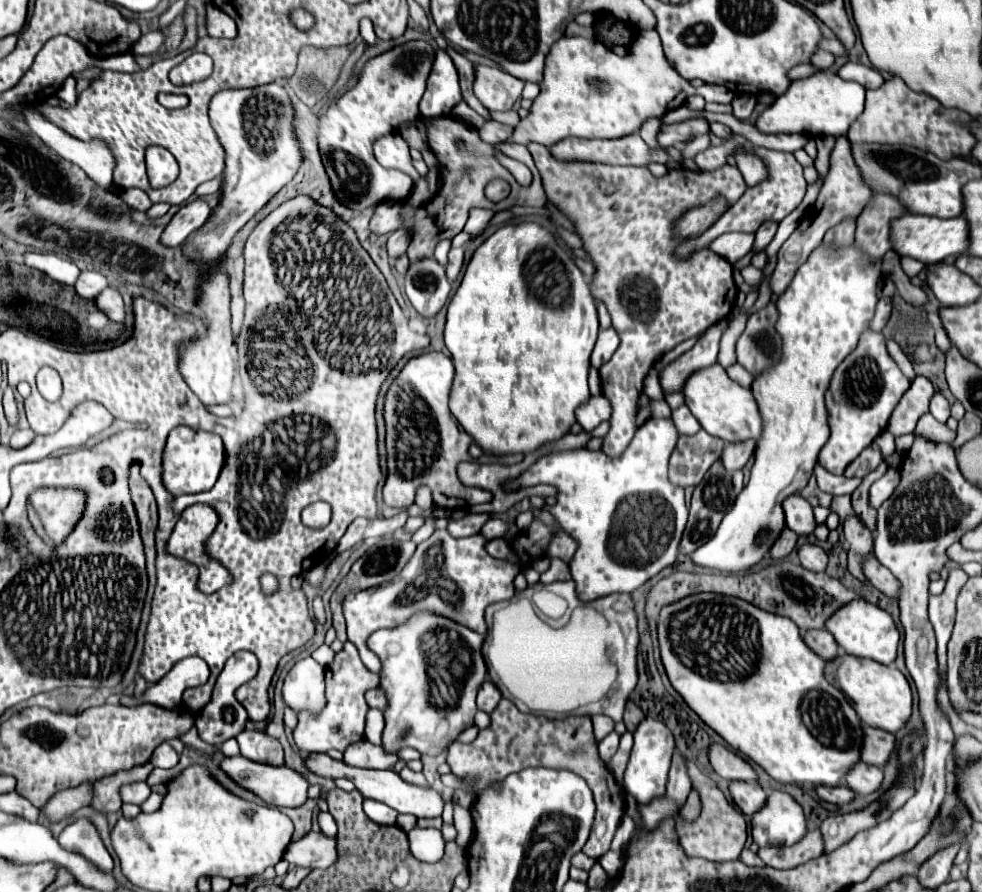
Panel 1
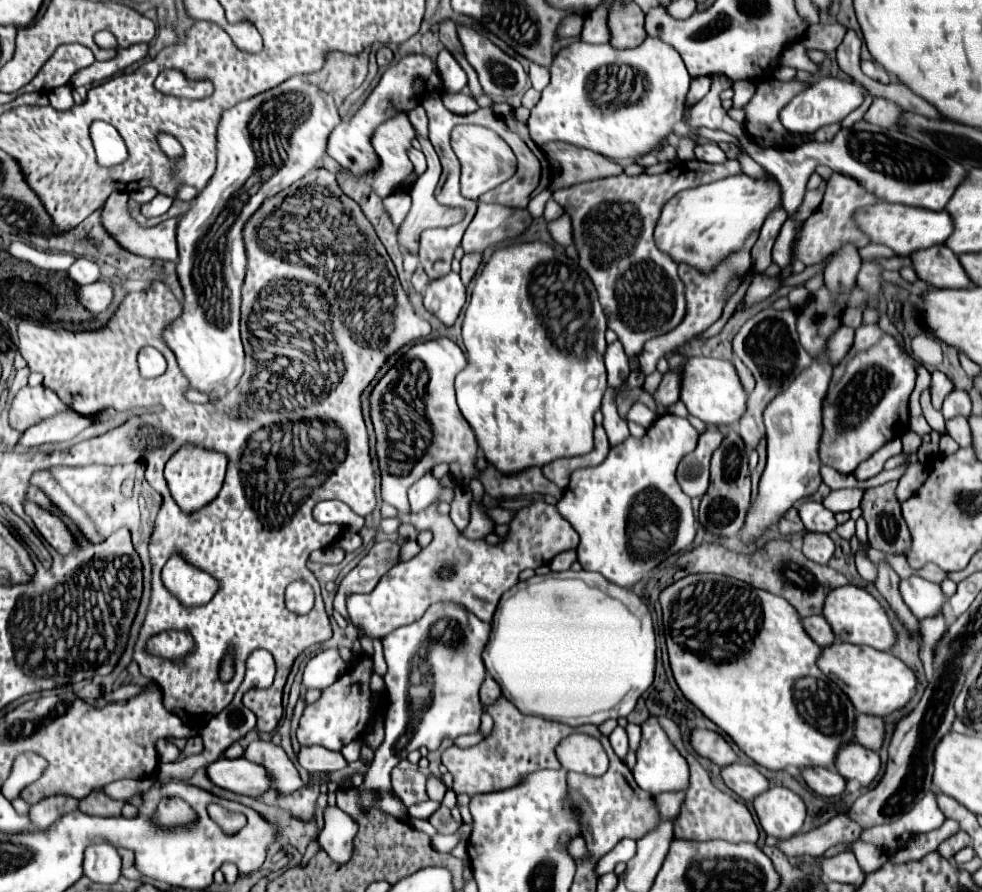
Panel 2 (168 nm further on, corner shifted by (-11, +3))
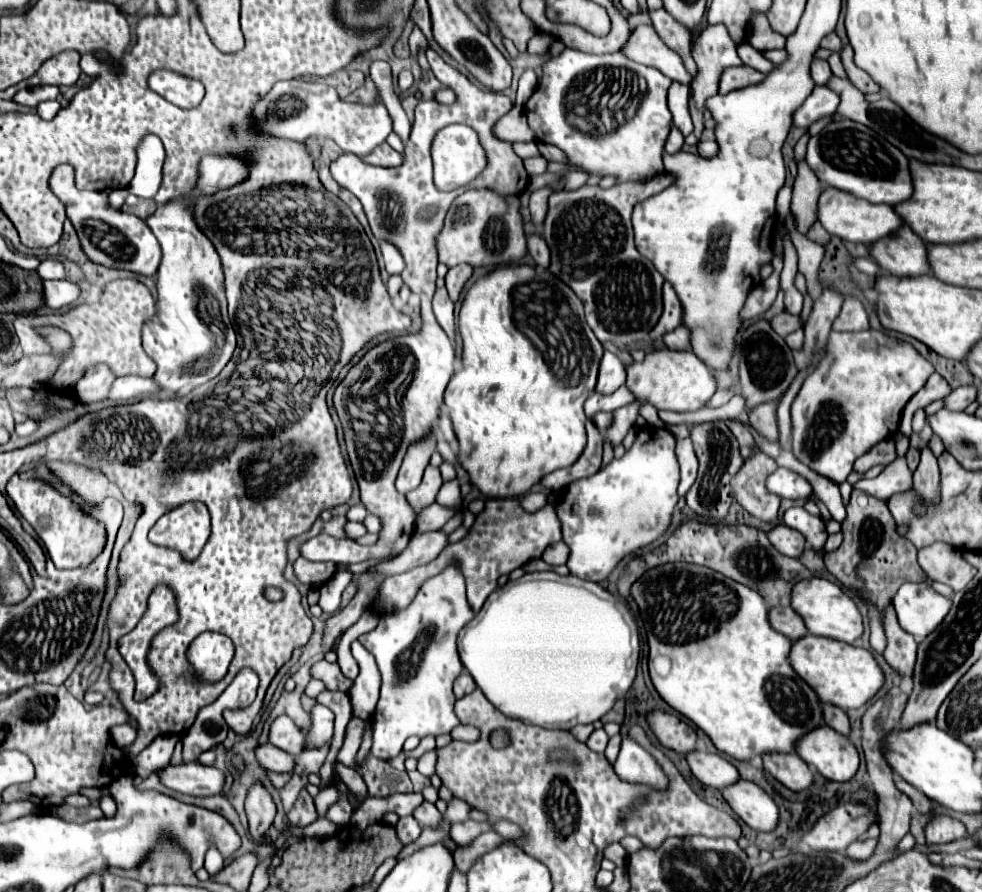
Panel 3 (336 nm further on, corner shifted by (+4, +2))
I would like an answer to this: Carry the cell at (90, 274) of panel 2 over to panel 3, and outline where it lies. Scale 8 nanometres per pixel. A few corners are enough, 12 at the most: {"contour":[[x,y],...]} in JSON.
{"contour":[[42,259],[36,273],[42,279],[64,279],[58,259]]}

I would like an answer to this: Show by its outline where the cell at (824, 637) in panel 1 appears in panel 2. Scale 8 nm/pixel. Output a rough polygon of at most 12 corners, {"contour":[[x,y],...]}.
{"contour":[[823,616],[805,618],[803,628],[821,648],[835,644]]}

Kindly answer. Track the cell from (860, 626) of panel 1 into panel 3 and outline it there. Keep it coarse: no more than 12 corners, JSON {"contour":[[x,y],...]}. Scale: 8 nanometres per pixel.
{"contour":[[822,577],[792,587],[790,605],[808,633],[854,643],[862,615]]}

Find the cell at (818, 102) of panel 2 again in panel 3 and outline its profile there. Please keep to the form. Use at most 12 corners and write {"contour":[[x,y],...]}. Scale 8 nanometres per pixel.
{"contour":[[824,85],[794,113],[796,127],[836,113],[840,97]]}

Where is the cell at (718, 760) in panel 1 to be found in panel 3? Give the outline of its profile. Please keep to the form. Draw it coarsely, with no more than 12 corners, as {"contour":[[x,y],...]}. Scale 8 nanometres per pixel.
{"contour":[[654,709],[648,725],[664,747],[696,749],[696,733],[676,715]]}

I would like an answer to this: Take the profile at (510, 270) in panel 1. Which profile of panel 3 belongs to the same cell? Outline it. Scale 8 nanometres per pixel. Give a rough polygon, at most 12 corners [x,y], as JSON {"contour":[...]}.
{"contour":[[548,269],[464,297],[444,405],[486,497],[586,447],[602,345]]}

